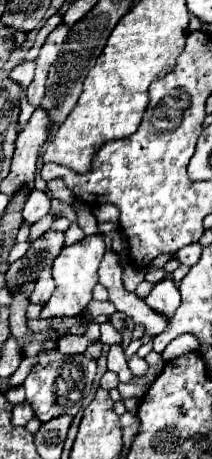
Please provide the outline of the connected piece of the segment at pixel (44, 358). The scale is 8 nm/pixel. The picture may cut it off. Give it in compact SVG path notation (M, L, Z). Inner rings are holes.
M50 349L50 351L40 351L36 359L38 363L32 367L26 381L22 383L22 387L26 389L26 401L32 403L36 417L46 423L52 417L58 417L64 413L76 415L80 409L78 401L68 407L62 407L56 403L54 385L56 385L56 377L60 375L60 369L66 357L58 349Z

